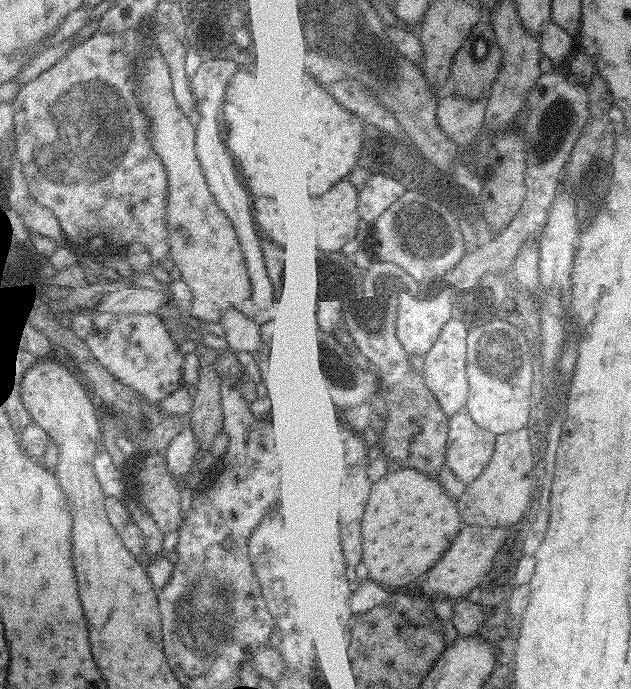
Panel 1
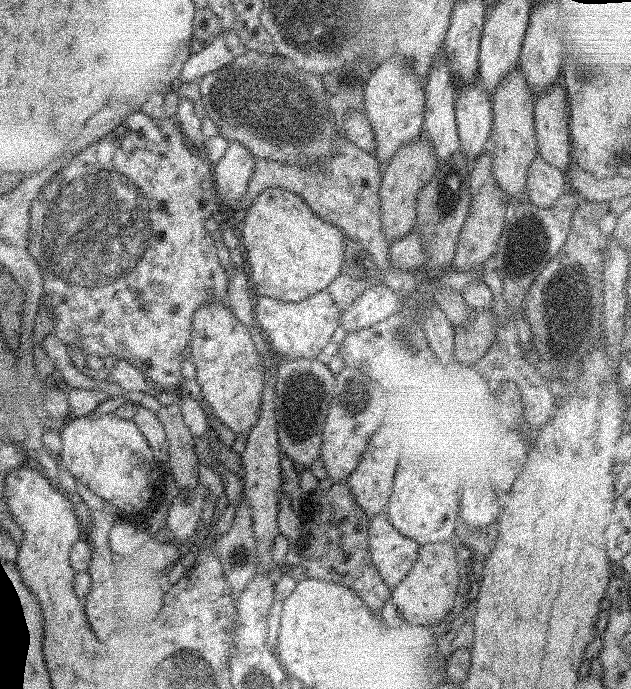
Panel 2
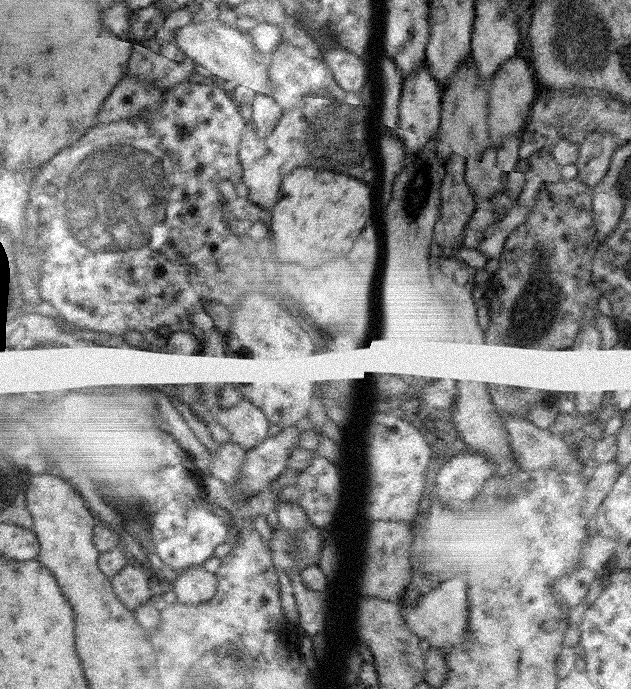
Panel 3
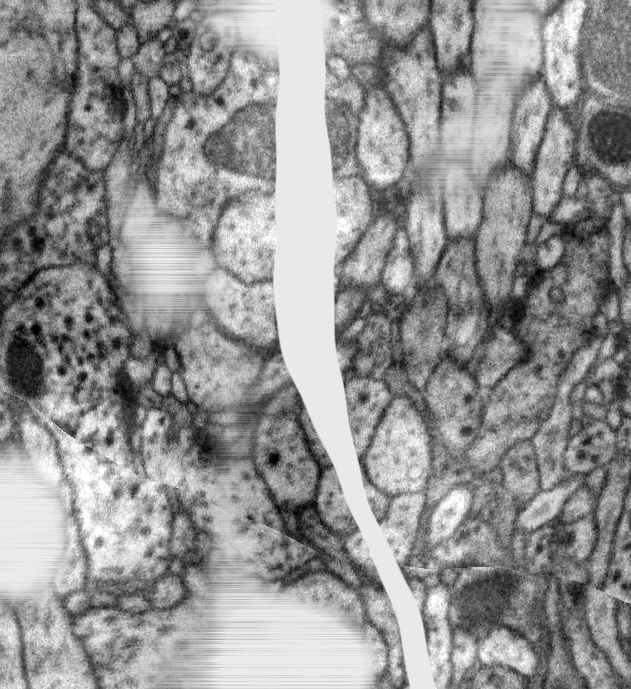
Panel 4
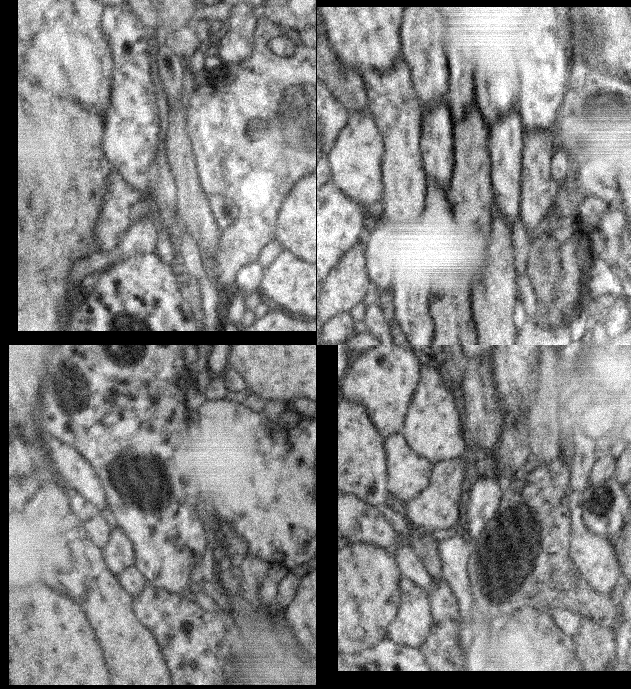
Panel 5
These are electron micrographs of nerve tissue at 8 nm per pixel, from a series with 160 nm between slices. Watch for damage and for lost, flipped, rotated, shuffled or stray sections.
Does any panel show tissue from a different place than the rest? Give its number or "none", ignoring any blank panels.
none

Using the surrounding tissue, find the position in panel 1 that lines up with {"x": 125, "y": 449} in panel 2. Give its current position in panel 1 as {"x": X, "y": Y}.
{"x": 150, "y": 354}

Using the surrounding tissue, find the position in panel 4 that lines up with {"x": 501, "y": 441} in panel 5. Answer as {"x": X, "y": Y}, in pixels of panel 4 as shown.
{"x": 462, "y": 477}

